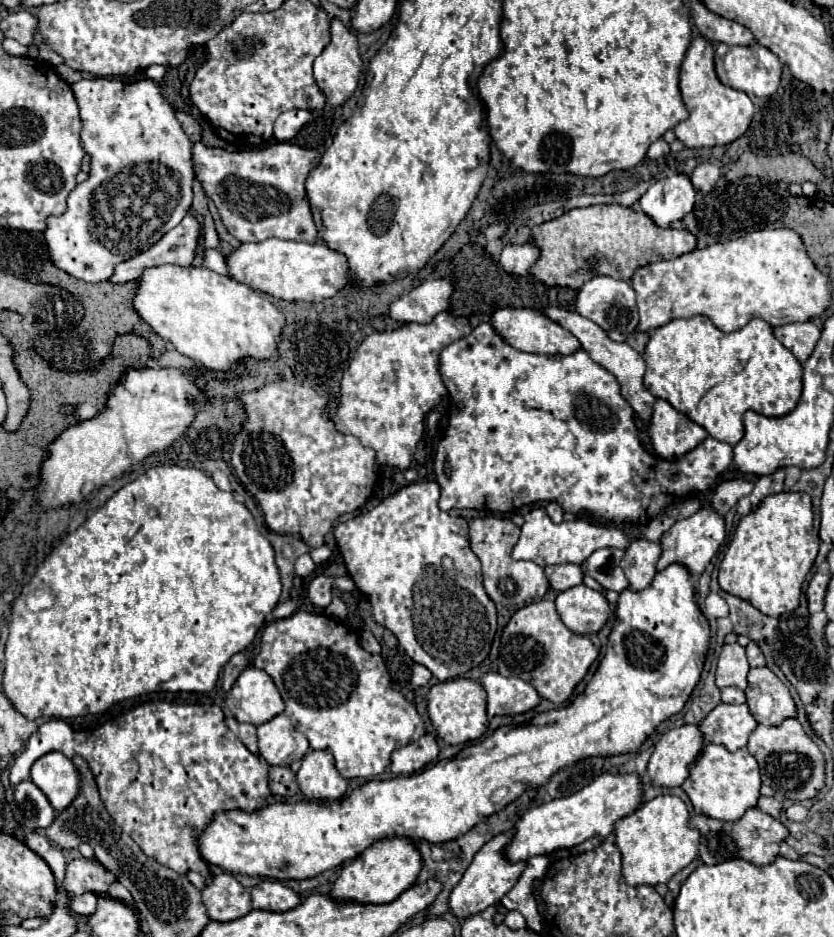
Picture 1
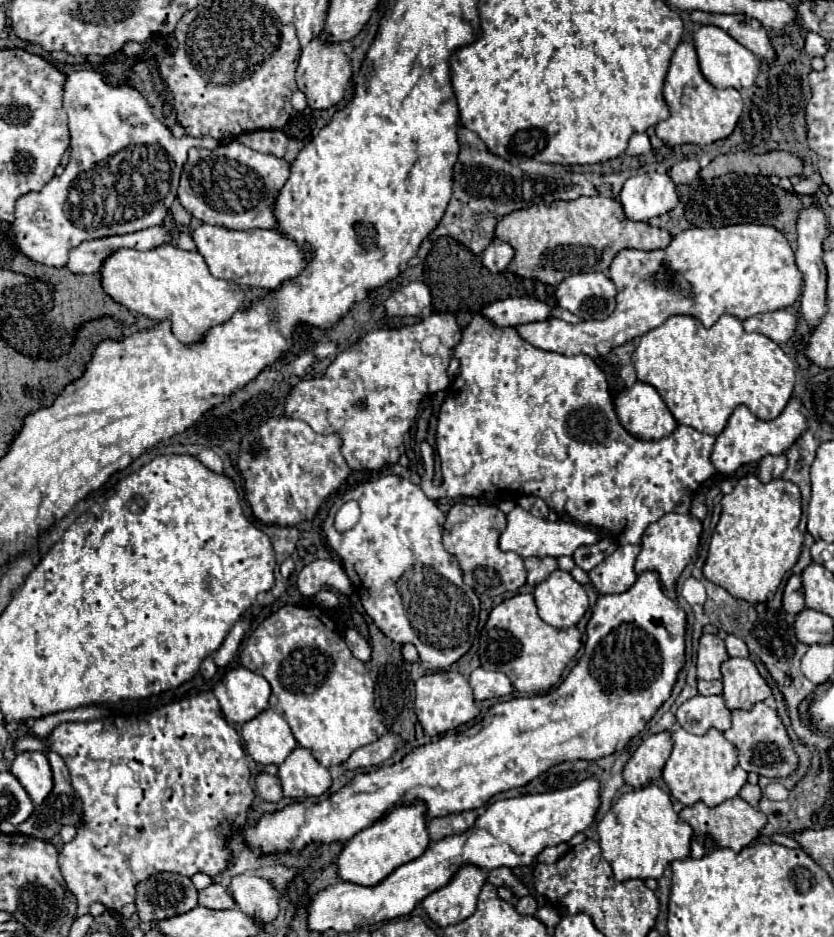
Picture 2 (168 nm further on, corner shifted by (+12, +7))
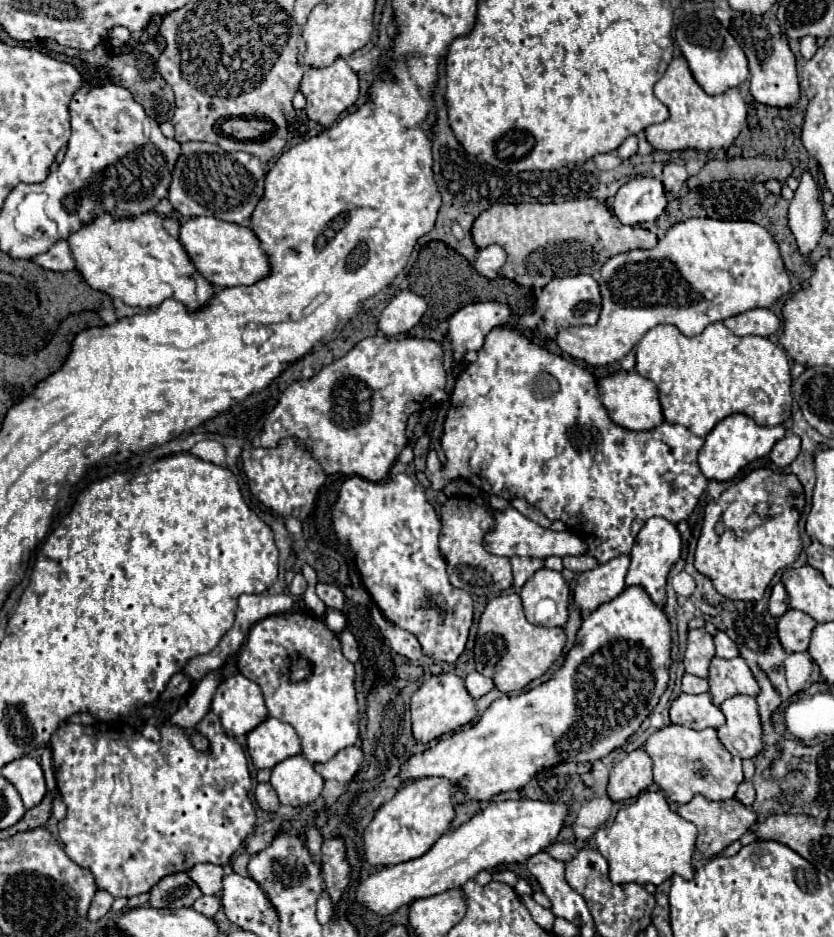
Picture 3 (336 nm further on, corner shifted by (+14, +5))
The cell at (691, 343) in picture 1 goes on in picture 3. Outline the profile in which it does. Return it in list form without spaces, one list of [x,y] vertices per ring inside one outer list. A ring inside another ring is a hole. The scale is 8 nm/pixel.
[[[714,322],[714,324],[706,326],[706,330],[704,330],[702,334],[692,336],[692,338],[686,338],[678,328],[672,328],[672,326],[668,326],[668,324],[652,328],[650,332],[646,332],[646,336],[640,340],[640,344],[638,344],[638,348],[636,348],[636,370],[638,370],[644,378],[652,380],[652,382],[658,386],[664,420],[666,420],[666,422],[674,422],[674,424],[682,424],[682,426],[686,426],[692,434],[702,436],[702,438],[704,438],[722,418],[726,418],[726,416],[730,416],[730,414],[746,414],[748,418],[752,418],[752,420],[754,420],[756,424],[760,424],[760,426],[778,426],[778,424],[784,424],[784,422],[792,416],[792,410],[790,410],[790,408],[792,408],[792,390],[790,390],[790,386],[792,386],[792,376],[790,376],[790,362],[788,362],[788,356],[786,356],[784,348],[778,346],[778,344],[774,344],[774,342],[770,342],[768,338],[762,338],[762,336],[742,336],[742,338],[740,338],[740,336],[734,336],[728,328],[724,328],[722,322]]]

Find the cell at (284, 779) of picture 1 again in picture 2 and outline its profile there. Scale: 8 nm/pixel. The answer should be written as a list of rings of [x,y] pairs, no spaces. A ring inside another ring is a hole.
[[[260,772],[256,776],[256,792],[266,802],[278,802],[282,798],[280,778],[278,776],[272,776],[268,772]]]

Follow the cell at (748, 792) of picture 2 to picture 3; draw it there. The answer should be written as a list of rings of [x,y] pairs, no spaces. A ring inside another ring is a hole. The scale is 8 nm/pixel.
[[[742,782],[736,790],[736,800],[740,800],[744,806],[752,806],[754,802],[754,786],[748,782]]]

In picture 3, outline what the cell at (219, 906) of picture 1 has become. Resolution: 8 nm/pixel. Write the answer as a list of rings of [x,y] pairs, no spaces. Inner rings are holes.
[[[202,896],[192,904],[192,908],[208,918],[214,918],[214,914],[220,910],[220,900],[218,896]]]

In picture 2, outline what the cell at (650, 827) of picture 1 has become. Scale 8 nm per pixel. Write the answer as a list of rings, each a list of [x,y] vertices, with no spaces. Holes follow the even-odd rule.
[[[650,784],[646,788],[638,788],[624,794],[612,806],[598,822],[598,836],[602,854],[610,862],[618,880],[658,880],[670,862],[688,858],[692,830],[690,824],[678,820],[670,796],[662,788]]]

